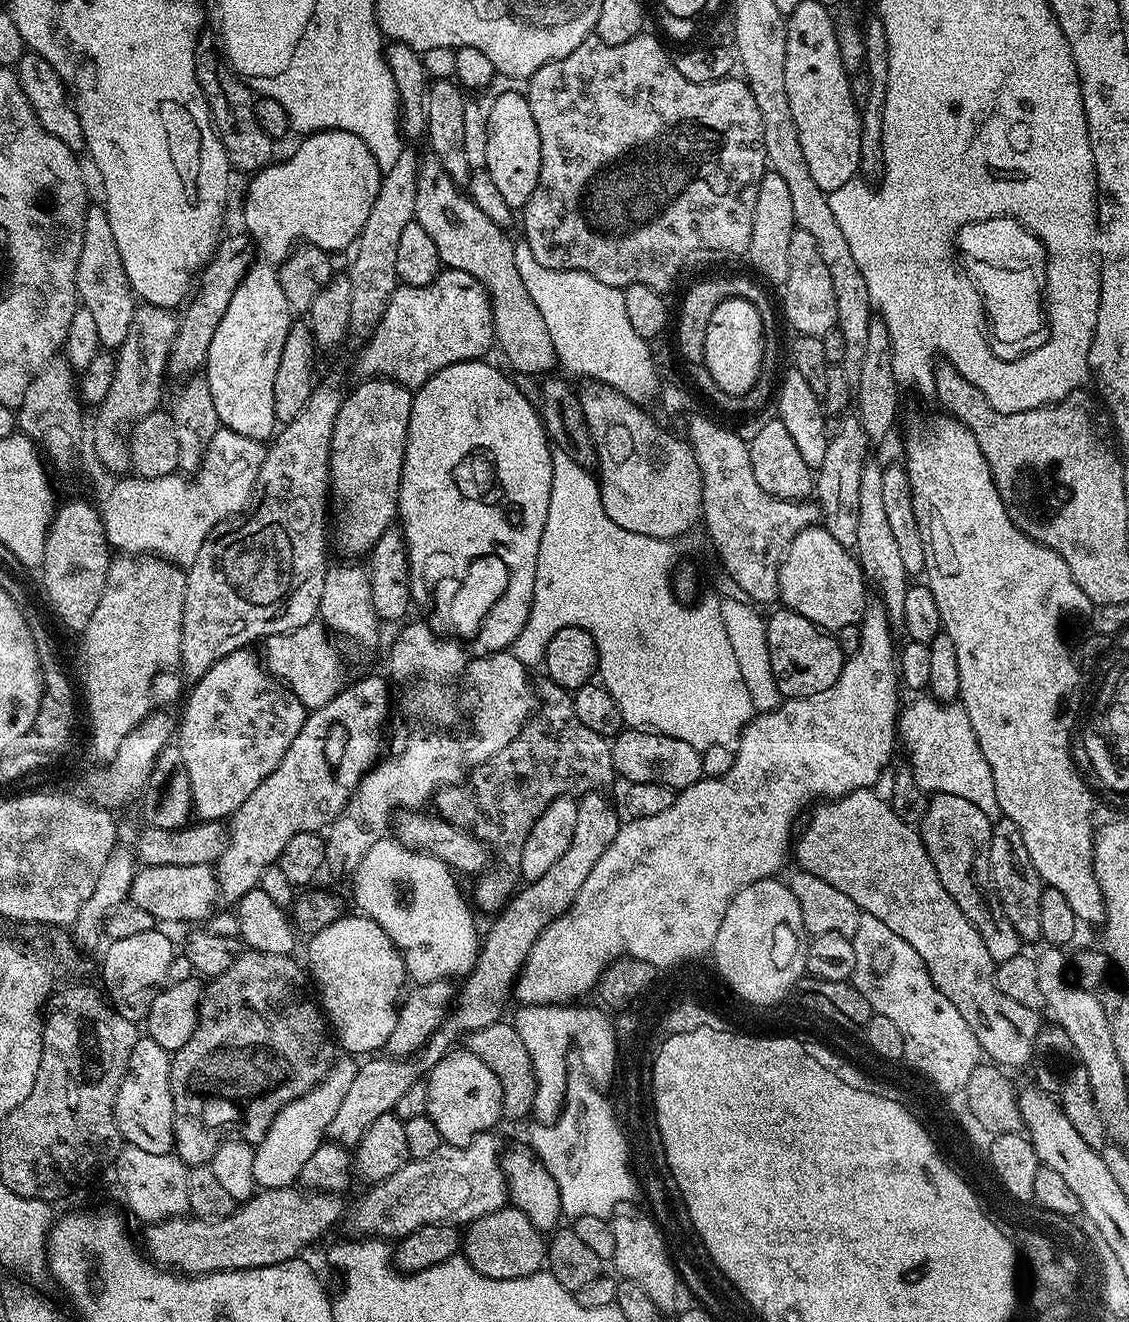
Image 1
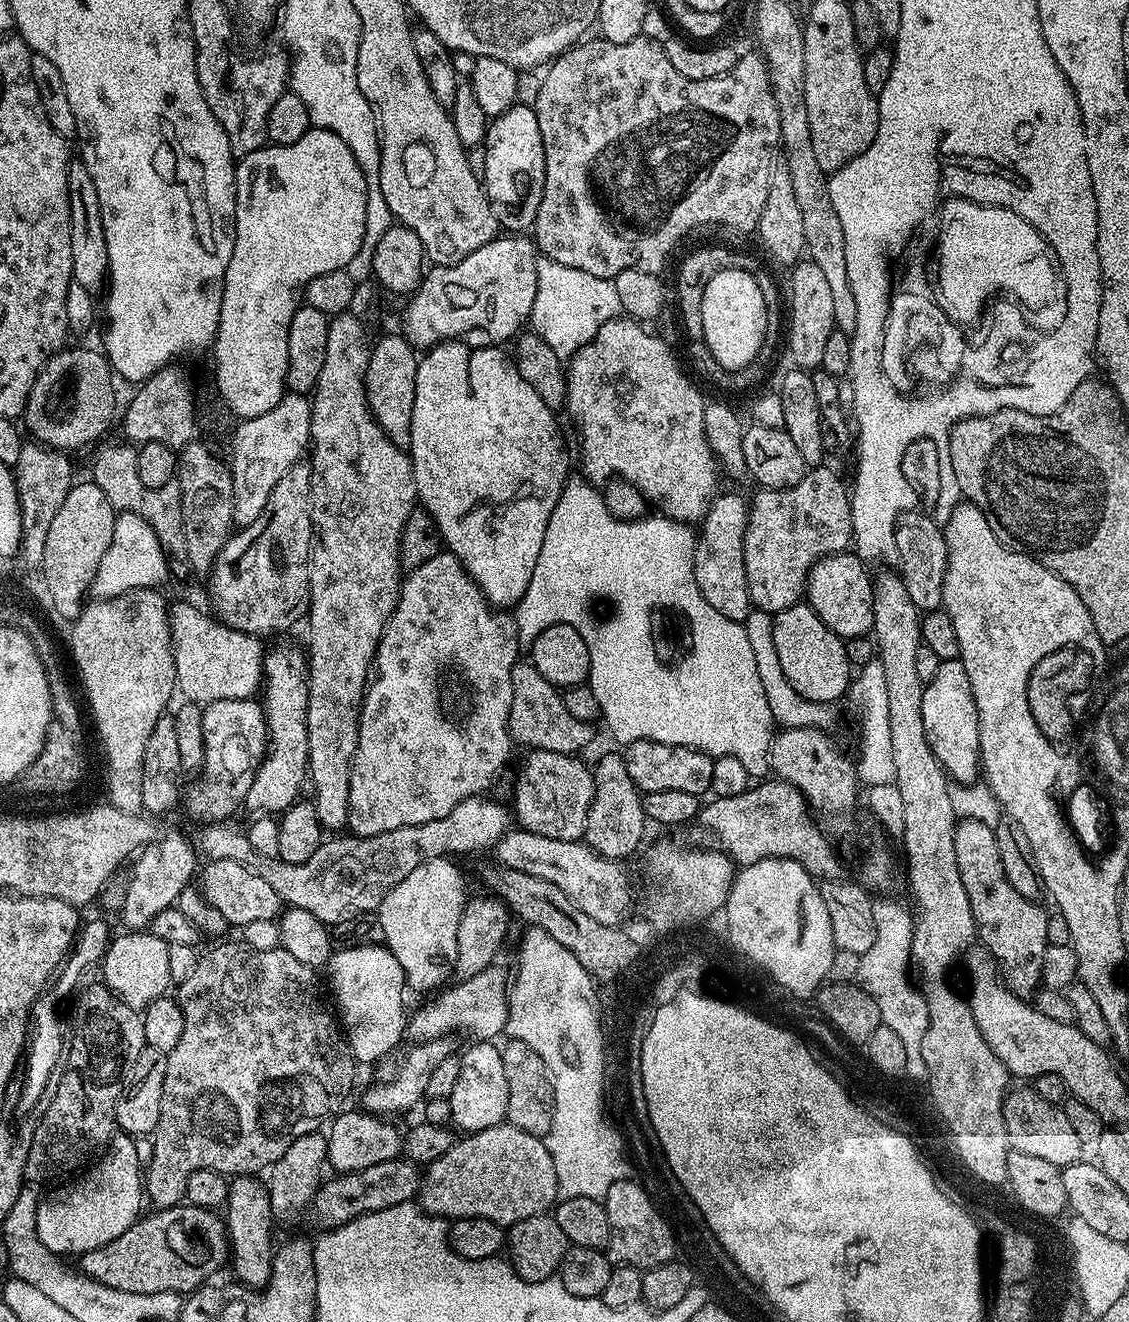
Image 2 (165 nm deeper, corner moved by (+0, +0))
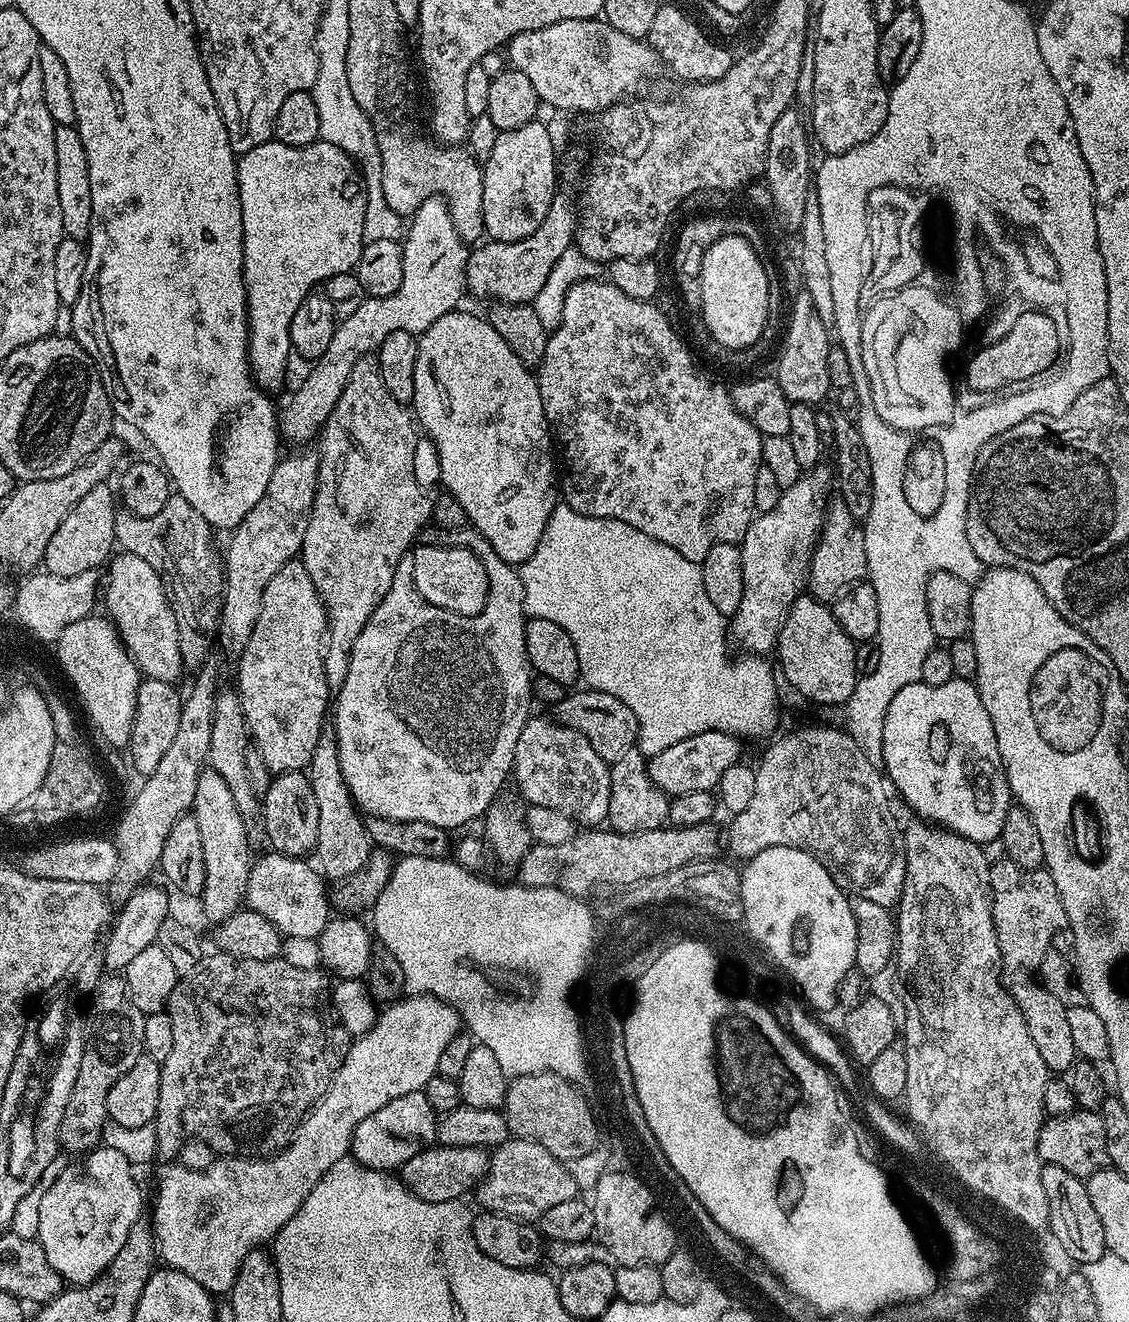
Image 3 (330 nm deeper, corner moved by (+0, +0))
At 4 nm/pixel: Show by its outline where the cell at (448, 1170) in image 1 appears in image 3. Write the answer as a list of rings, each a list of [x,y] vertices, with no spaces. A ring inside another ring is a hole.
[[[510,1138],[506,1143],[498,1145],[491,1153],[488,1161],[488,1173],[484,1175],[483,1182],[478,1186],[479,1192],[481,1209],[500,1212],[503,1216],[514,1216],[525,1222],[539,1221],[540,1216],[546,1214],[546,1210],[551,1210],[553,1206],[558,1206],[562,1202],[575,1200],[578,1196],[576,1183],[568,1173],[565,1161],[554,1158],[554,1154],[550,1154],[550,1150],[546,1150],[534,1142],[515,1138]]]

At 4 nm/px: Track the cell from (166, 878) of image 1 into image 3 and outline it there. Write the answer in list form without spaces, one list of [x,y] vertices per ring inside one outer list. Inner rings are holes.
[[[274,851],[267,855],[261,860],[259,857],[250,870],[244,895],[247,907],[272,922],[284,938],[317,939],[330,919],[330,892],[324,889],[321,873],[313,865],[312,869],[307,859],[283,856]]]

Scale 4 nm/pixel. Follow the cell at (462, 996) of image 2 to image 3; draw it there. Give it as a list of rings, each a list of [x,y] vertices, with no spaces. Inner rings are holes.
[[[405,995],[389,1003],[377,1015],[375,1026],[365,1036],[355,1037],[349,1043],[344,1064],[334,1074],[326,1094],[300,1121],[291,1142],[281,1152],[263,1158],[217,1158],[206,1170],[186,1170],[179,1162],[169,1163],[156,1184],[156,1205],[150,1215],[159,1259],[169,1268],[190,1274],[194,1282],[210,1293],[231,1293],[246,1254],[275,1240],[282,1226],[296,1216],[322,1174],[349,1155],[358,1122],[362,1122],[362,1118],[370,1118],[370,1114],[386,1106],[386,1102],[394,1102],[394,1098],[402,1098],[402,1094],[424,1089],[430,1078],[437,1075],[436,1067],[442,1050],[446,1050],[450,1038],[458,1035],[461,1028],[460,1016],[445,1000],[436,996]]]

